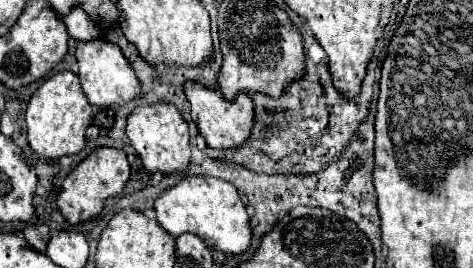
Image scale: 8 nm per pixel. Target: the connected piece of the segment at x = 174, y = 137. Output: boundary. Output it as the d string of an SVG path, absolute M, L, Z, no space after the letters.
M152 104L152 106L138 106L128 116L126 136L134 150L138 152L144 168L154 174L156 170L162 174L174 174L182 172L190 164L190 136L188 136L188 124L178 112L178 108L170 104Z

